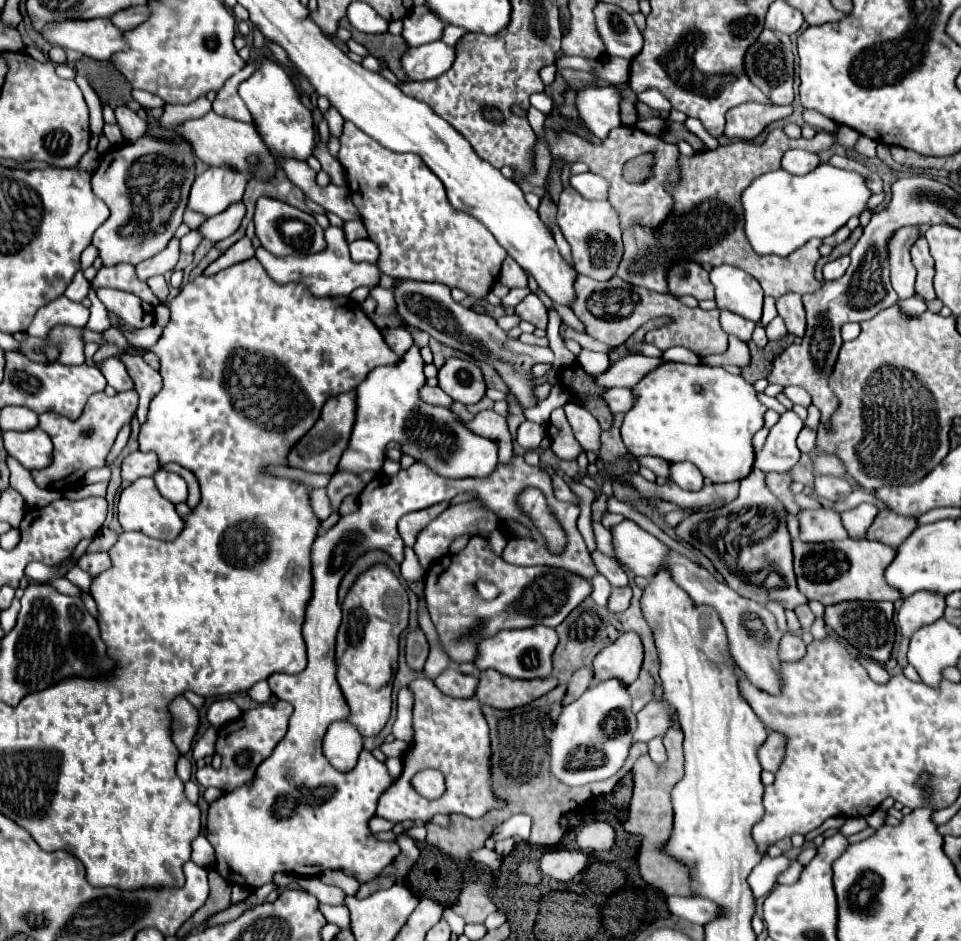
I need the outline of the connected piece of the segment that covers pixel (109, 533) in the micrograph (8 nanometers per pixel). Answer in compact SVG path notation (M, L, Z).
M102 527L100 531L98 531L98 535L92 539L92 543L88 545L88 549L86 551L108 551L114 543L116 543L116 539L118 539L118 533L114 533L112 529L108 529L108 527Z

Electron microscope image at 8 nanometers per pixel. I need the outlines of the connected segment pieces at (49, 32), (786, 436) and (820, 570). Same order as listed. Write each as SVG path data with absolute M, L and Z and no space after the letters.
M110 19L90 21L56 21L44 25L40 35L58 47L78 51L96 61L106 61L116 51L126 49L122 31L110 23Z
M794 411L782 413L778 423L770 429L764 449L756 453L754 467L764 473L770 473L770 471L788 473L800 459L796 437L802 427L804 423Z
M792 539L794 573L798 589L808 599L816 599L824 605L836 605L840 601L898 601L900 593L886 585L884 569L894 559L896 551L882 543L852 539L826 541L826 543L804 543Z

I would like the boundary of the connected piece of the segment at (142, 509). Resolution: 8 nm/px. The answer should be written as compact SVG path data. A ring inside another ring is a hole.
M140 477L120 493L118 521L122 525L122 531L140 531L160 541L174 541L178 533L184 529L184 519L178 515L174 503L170 503L166 497L160 495L152 477Z

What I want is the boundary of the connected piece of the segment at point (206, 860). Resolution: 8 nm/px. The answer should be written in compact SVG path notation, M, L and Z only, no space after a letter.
M205 836L196 837L192 841L191 847L191 860L194 863L202 867L210 867L215 863L214 849Z

